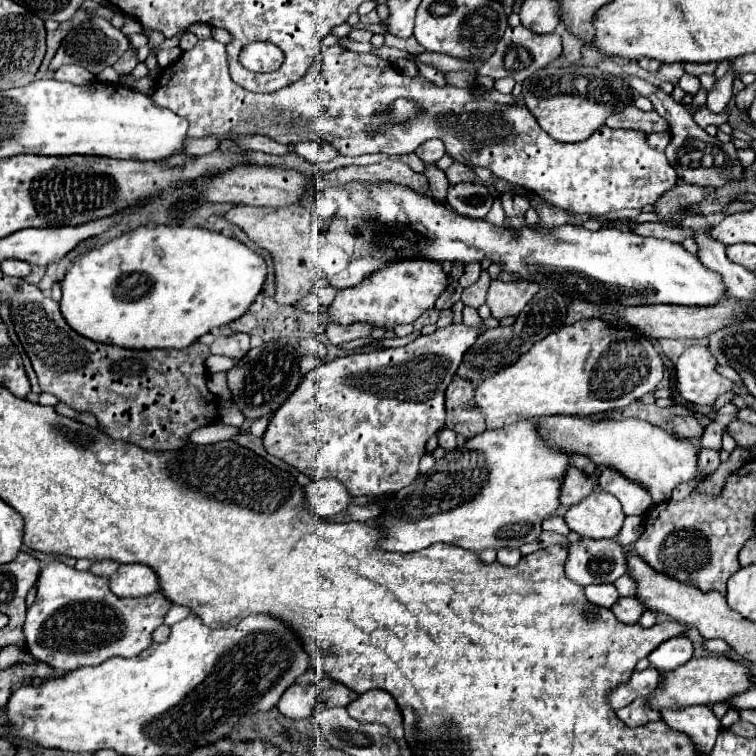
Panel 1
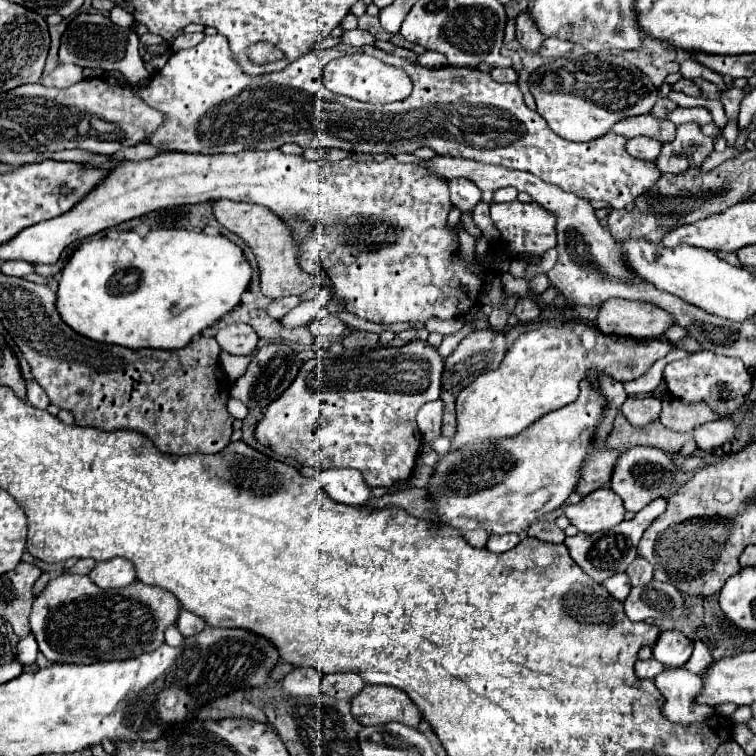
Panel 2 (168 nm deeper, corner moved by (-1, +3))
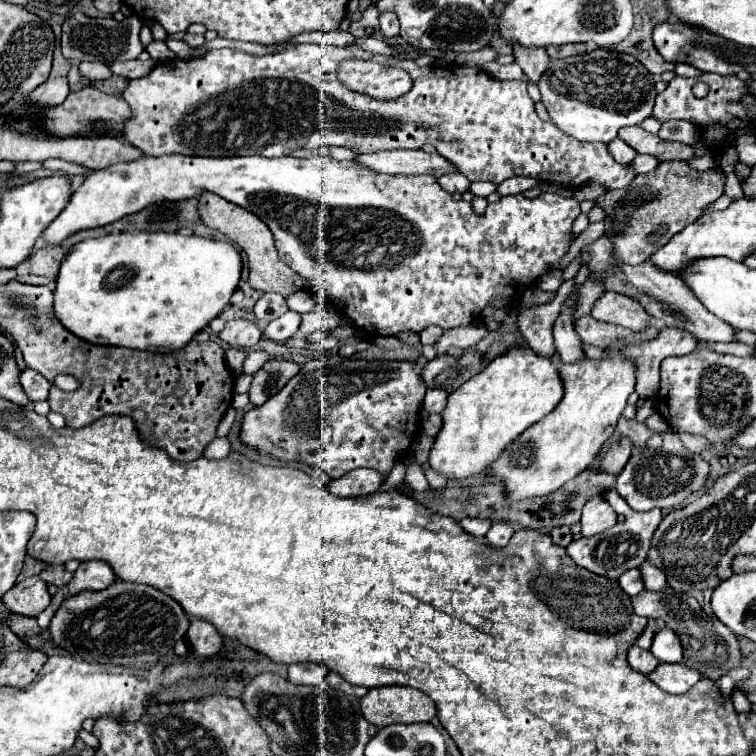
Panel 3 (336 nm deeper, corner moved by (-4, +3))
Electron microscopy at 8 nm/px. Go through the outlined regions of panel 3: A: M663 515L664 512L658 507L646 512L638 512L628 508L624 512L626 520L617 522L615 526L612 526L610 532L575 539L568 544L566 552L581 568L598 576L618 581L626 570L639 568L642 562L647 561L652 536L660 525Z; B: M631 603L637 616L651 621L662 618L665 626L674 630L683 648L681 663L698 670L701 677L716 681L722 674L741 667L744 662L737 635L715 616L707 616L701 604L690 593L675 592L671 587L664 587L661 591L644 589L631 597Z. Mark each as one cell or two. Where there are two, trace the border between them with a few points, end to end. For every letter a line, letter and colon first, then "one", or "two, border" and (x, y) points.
A: one
B: one

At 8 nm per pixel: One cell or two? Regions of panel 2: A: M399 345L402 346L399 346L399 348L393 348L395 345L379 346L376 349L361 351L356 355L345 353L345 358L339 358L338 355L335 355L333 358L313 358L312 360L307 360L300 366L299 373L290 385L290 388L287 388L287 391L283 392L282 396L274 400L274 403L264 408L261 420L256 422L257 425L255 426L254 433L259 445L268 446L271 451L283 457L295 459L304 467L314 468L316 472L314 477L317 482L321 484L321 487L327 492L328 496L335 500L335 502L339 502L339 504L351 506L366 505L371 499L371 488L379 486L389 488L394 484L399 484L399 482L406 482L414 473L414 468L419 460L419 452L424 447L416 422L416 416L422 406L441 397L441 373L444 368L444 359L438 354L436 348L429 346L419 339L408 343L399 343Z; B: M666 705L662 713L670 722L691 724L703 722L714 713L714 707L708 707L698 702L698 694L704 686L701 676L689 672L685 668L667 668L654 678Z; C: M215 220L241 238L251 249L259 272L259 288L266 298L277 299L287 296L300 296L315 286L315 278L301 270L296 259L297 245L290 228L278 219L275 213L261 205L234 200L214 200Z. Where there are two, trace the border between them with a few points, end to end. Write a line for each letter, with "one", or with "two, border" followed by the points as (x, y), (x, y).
A: two, border (315, 471), (338, 467), (354, 468), (371, 487)
B: one
C: one

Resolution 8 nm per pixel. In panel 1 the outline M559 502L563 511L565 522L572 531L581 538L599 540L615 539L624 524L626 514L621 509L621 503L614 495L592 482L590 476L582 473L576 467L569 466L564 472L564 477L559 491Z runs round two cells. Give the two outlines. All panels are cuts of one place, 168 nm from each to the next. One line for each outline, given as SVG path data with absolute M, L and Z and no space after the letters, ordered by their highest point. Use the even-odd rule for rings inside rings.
M567 467L559 491L561 507L567 509L580 503L582 499L592 493L595 486L596 484L592 482L590 476L582 473L576 467Z
M597 485L590 495L562 514L568 528L581 538L593 540L615 539L626 517L618 499Z

